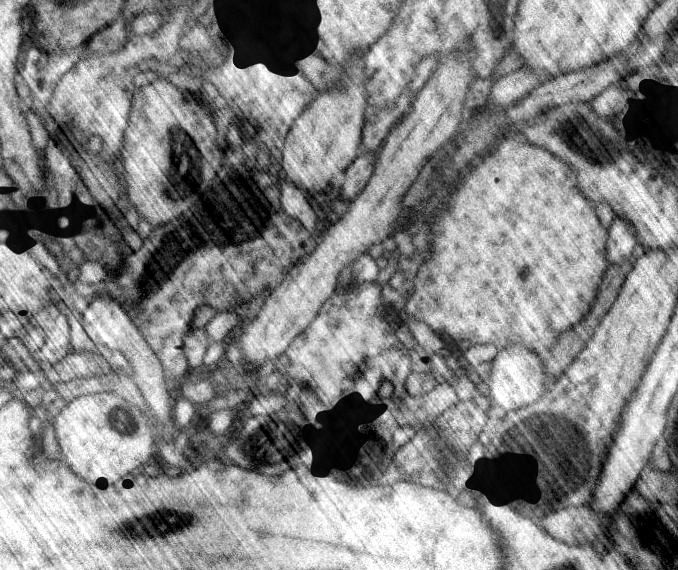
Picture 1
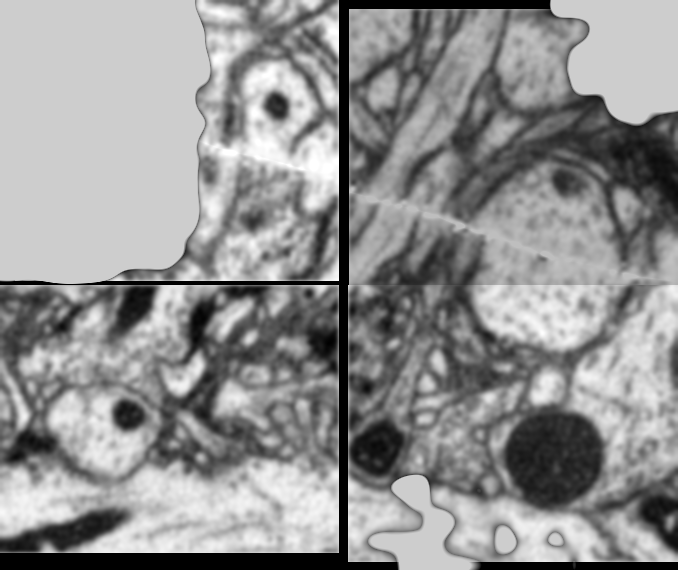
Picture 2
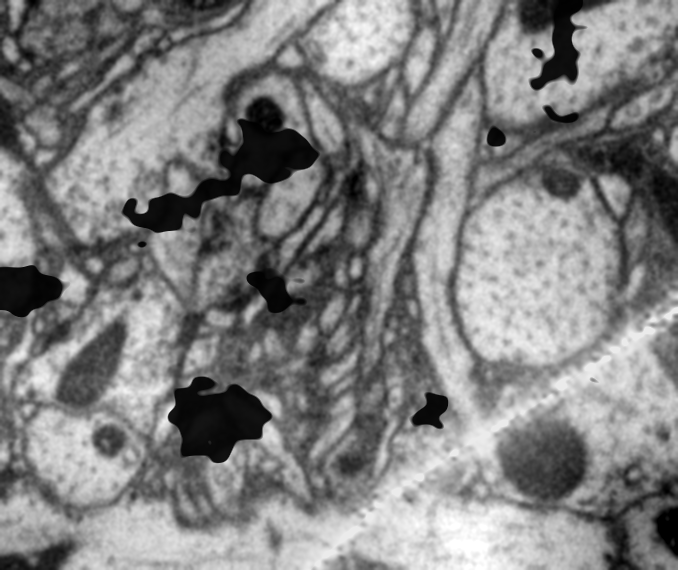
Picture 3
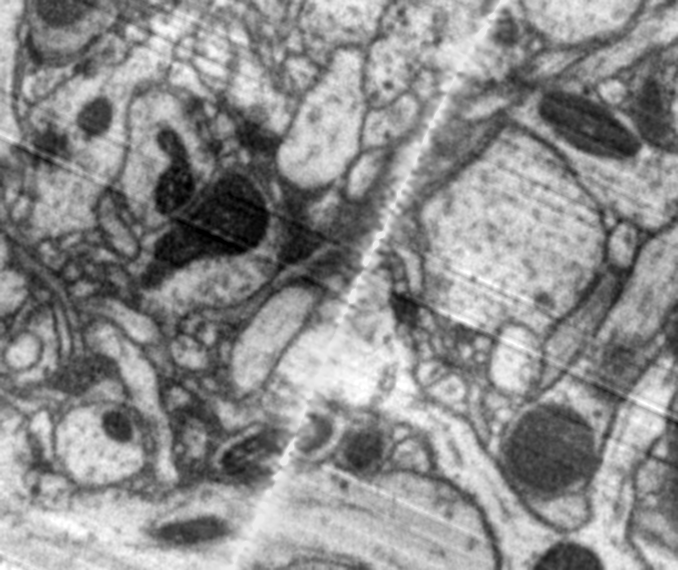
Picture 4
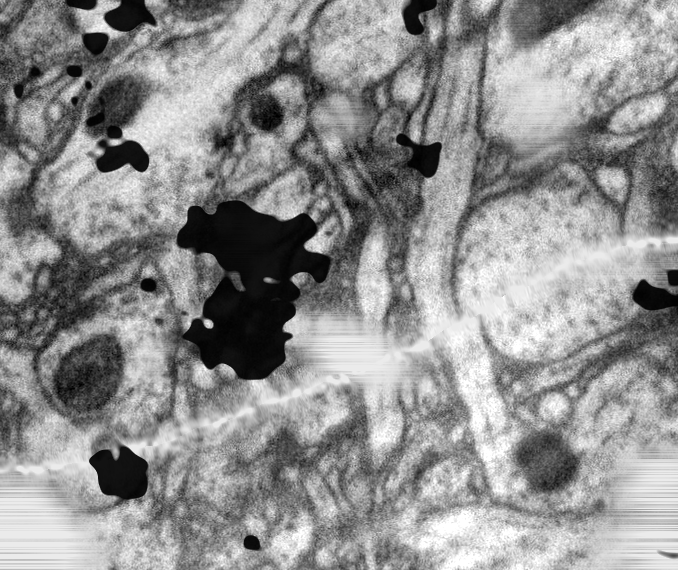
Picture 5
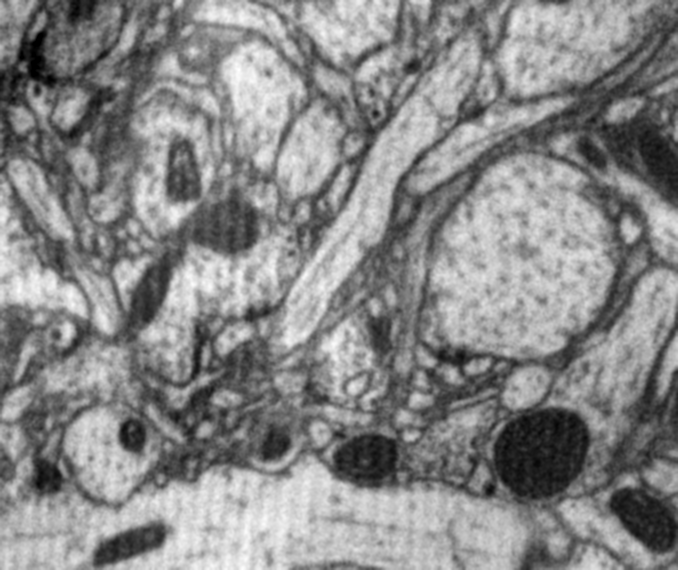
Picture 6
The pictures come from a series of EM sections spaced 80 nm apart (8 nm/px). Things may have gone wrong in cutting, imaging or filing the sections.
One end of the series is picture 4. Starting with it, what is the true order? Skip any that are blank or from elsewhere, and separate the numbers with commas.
4, 1, 6, 2, 3, 5

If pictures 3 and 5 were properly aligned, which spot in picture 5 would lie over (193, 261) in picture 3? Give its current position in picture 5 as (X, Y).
(191, 259)

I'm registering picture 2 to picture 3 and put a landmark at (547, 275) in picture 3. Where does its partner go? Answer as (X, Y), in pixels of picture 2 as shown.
(573, 278)

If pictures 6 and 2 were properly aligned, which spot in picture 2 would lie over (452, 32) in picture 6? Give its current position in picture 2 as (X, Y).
(463, 20)

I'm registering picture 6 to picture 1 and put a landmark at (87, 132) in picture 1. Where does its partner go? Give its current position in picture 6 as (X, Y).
(87, 143)

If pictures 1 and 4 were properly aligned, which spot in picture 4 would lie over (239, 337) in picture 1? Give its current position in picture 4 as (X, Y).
(233, 347)

